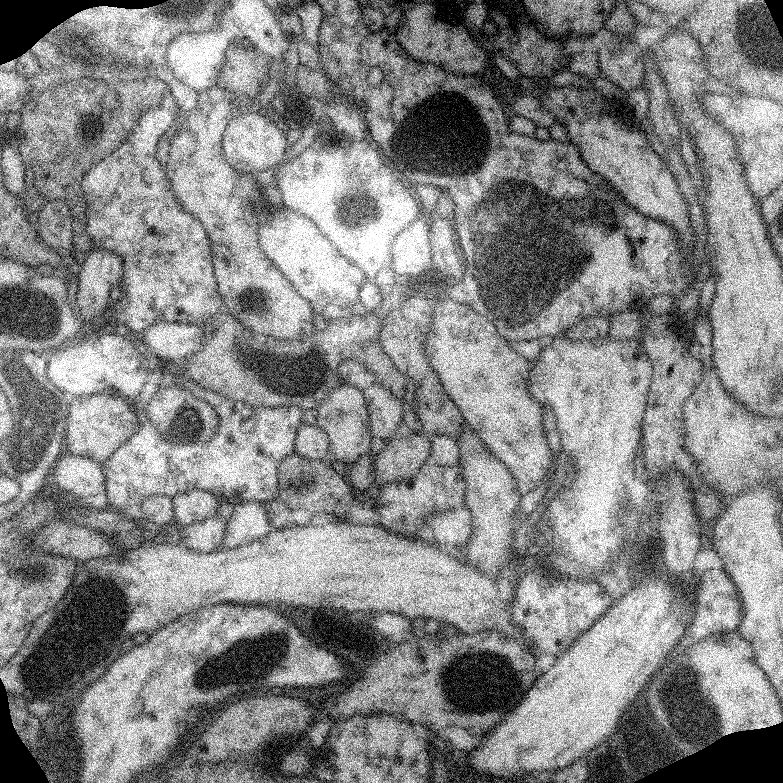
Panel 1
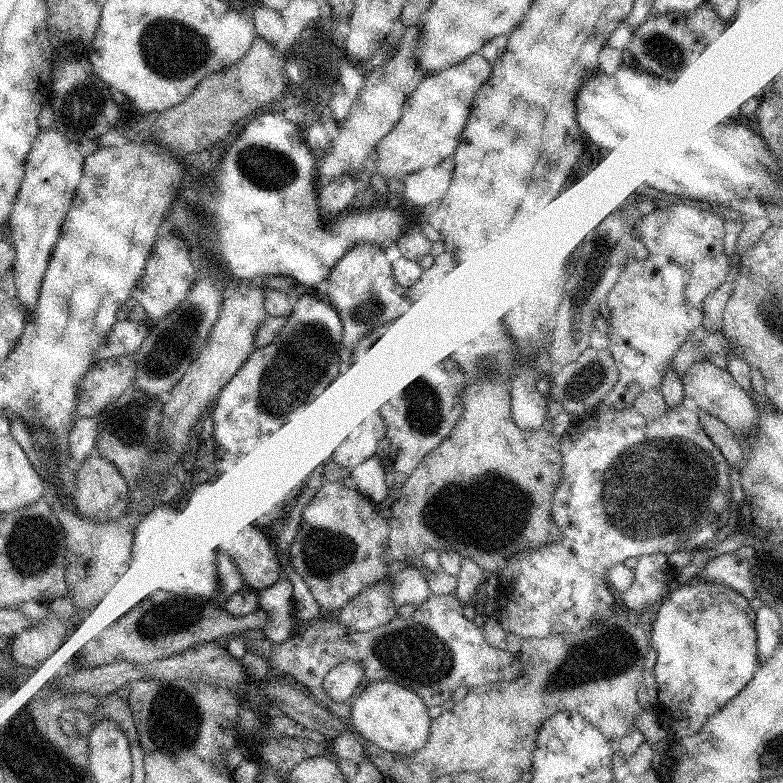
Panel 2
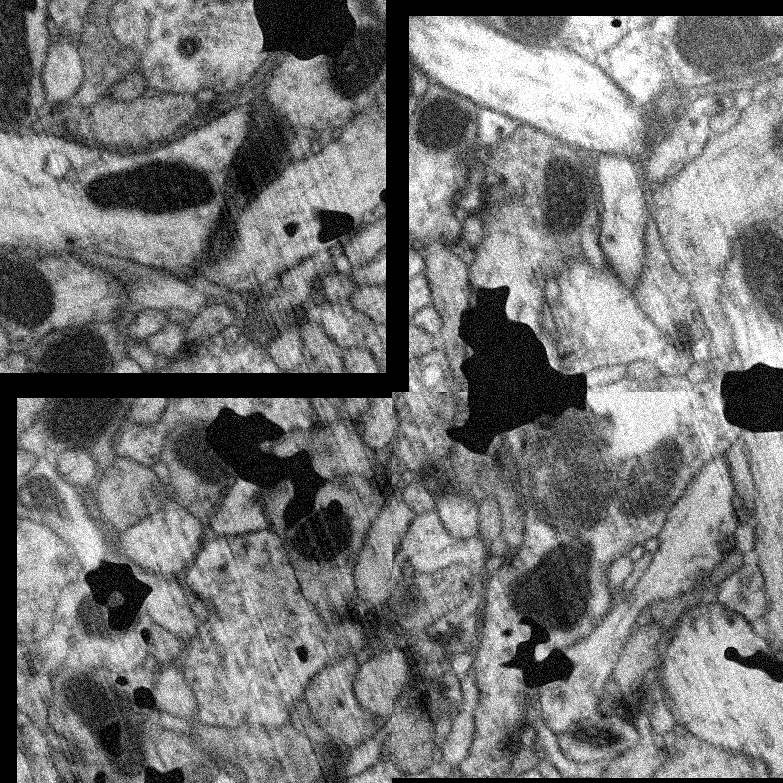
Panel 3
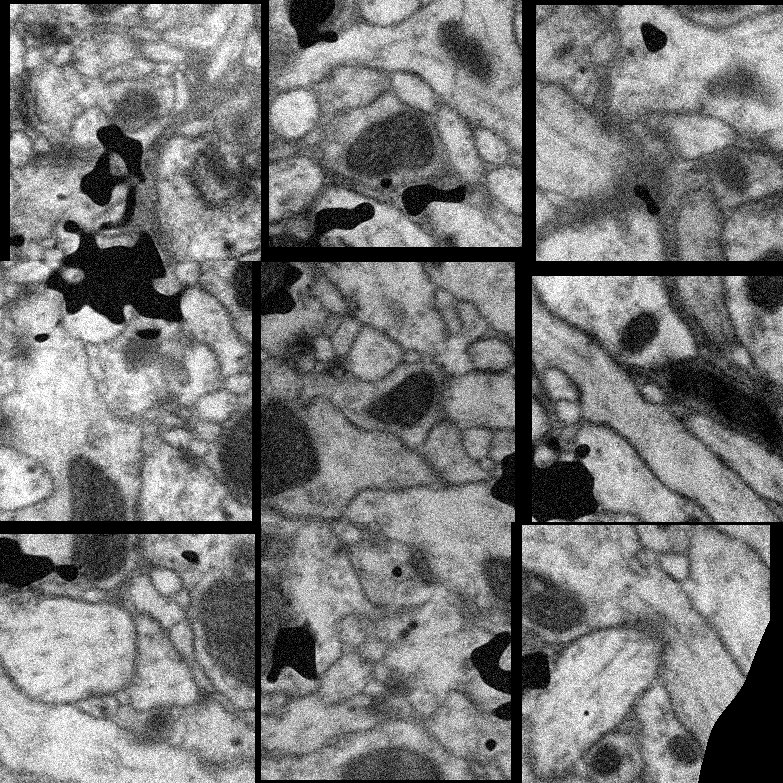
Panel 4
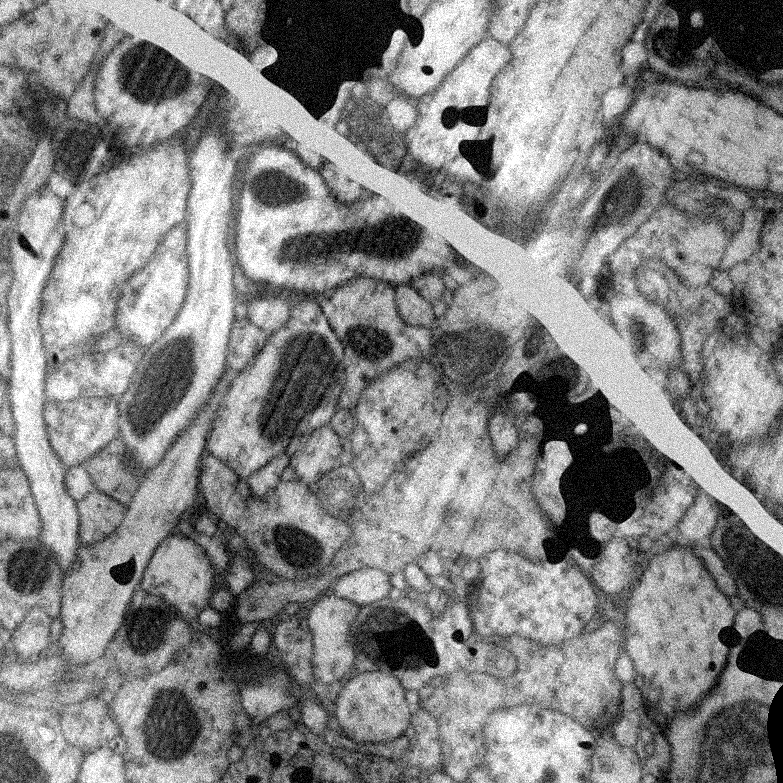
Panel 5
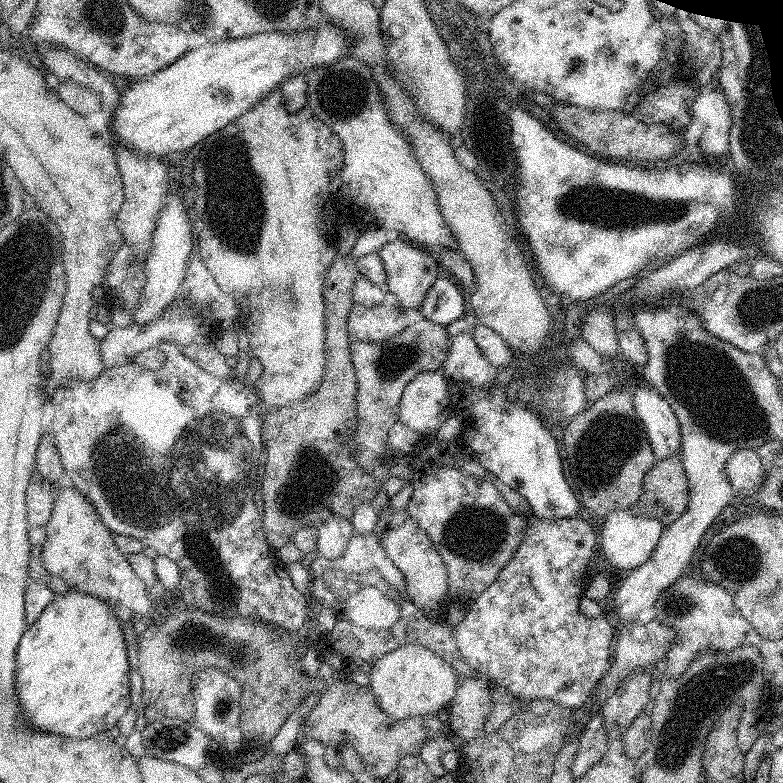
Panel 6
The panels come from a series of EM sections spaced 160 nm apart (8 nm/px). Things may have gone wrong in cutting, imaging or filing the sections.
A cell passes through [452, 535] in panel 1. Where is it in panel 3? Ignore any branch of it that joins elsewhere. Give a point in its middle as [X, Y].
[362, 248]

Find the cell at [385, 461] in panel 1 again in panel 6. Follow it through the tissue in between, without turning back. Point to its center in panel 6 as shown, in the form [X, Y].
[380, 323]

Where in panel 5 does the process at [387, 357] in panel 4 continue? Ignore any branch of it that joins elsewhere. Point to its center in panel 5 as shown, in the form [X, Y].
[321, 451]

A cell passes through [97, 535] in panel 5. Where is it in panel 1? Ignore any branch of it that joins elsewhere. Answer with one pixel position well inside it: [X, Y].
[98, 425]

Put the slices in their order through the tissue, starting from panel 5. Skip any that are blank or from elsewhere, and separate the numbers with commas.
5, 2, 4, 6, 3, 1

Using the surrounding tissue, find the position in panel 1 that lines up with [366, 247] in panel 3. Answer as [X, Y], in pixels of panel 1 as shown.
[428, 513]

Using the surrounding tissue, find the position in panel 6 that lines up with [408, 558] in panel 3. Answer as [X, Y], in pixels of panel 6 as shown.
[374, 563]

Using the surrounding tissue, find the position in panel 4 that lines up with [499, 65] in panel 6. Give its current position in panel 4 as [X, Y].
[742, 372]

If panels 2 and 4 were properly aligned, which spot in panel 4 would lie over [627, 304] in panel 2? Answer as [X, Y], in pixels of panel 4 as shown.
[430, 629]

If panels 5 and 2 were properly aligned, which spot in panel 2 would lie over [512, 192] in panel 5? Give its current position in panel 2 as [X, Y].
[488, 191]

